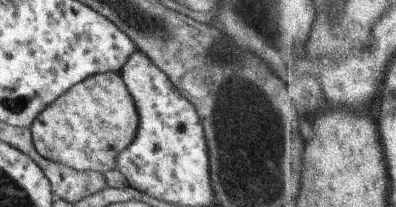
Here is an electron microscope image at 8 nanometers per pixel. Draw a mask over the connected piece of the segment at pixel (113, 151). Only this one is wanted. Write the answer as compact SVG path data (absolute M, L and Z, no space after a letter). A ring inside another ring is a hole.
M119 72L98 74L77 83L34 120L30 129L35 150L66 167L103 174L116 169L116 158L136 137L139 115Z

